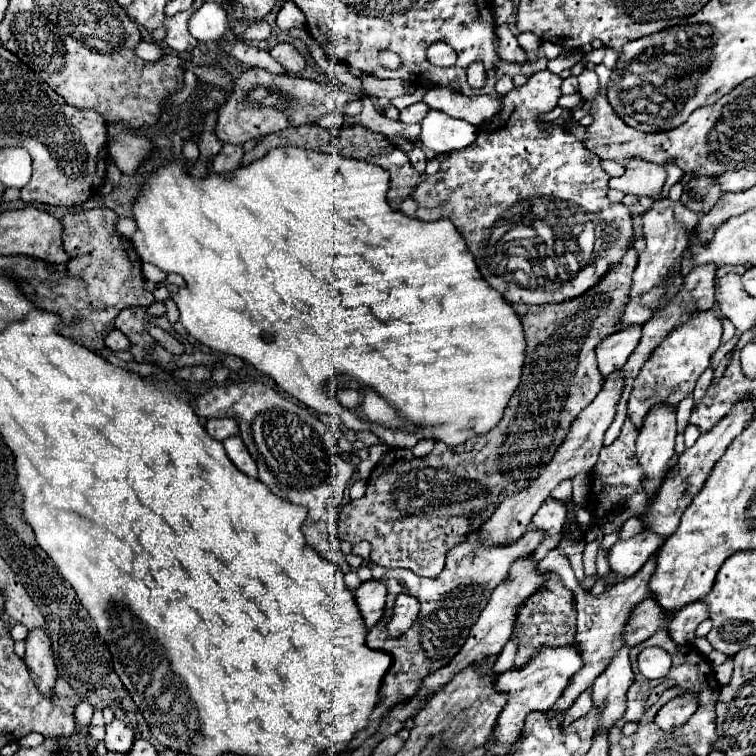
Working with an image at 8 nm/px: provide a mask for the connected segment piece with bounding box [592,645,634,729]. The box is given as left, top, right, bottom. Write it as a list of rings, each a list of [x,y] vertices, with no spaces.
[[[622,645],[608,669],[592,685],[592,703],[600,707],[600,729],[610,729],[624,715],[626,691],[634,683],[634,673],[628,657],[630,647]]]

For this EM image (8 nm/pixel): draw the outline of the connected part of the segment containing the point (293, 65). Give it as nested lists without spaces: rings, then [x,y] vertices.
[[[280,43],[274,49],[270,49],[270,55],[290,73],[298,73],[306,67],[304,57],[296,51],[296,47],[292,43]]]

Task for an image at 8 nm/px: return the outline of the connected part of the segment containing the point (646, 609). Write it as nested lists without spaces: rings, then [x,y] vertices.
[[[648,597],[646,601],[642,601],[634,611],[632,617],[628,619],[626,625],[626,633],[624,639],[630,647],[634,647],[636,643],[646,641],[648,637],[652,637],[658,629],[668,627],[668,621],[674,617],[674,613],[668,613],[660,603],[656,603],[654,597]]]

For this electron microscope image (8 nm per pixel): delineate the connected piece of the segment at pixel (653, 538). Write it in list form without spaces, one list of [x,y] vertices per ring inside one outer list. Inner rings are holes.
[[[642,531],[632,539],[616,541],[608,551],[608,563],[616,577],[632,577],[644,561],[658,551],[664,539],[652,531]]]

